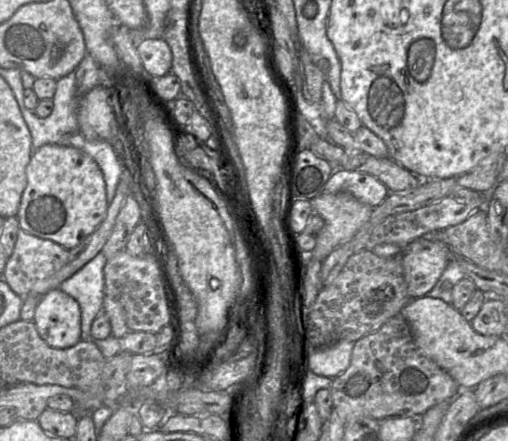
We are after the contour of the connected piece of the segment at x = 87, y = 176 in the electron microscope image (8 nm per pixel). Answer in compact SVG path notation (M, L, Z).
M46 144L33 151L26 168L27 185L23 191L17 218L25 232L48 239L70 250L92 234L103 221L108 204L106 184L97 162L87 153L68 146Z

